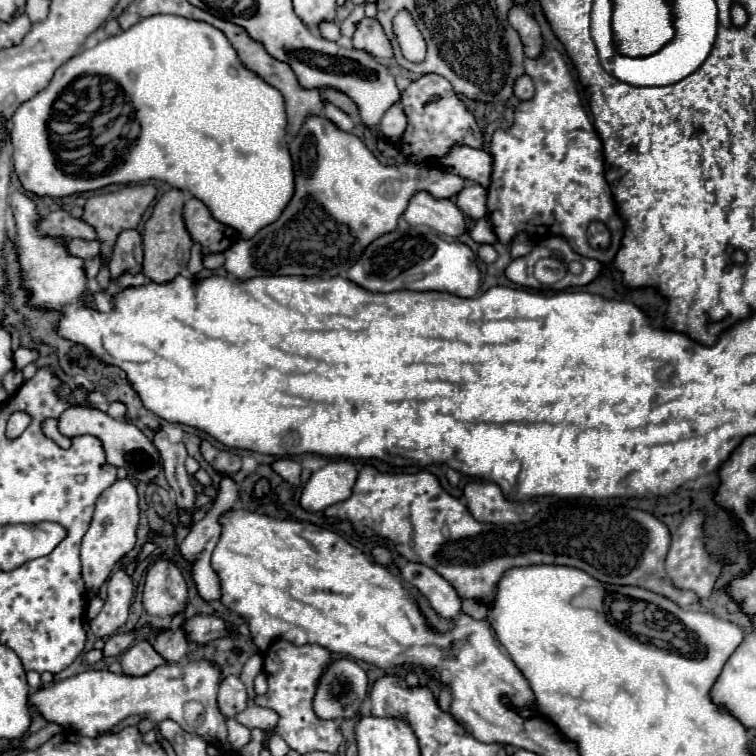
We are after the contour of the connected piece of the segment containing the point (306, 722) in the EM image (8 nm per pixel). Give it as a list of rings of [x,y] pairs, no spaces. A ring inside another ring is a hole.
[[[286,640],[274,642],[266,654],[264,654],[264,674],[268,678],[268,692],[264,696],[256,696],[254,702],[258,706],[272,708],[280,714],[278,726],[272,730],[280,734],[286,744],[292,750],[298,750],[300,754],[322,750],[322,752],[336,752],[342,744],[342,734],[334,720],[318,720],[312,710],[312,698],[316,692],[316,684],[324,672],[324,668],[330,664],[330,652],[320,646],[302,646],[296,648],[294,644]]]

